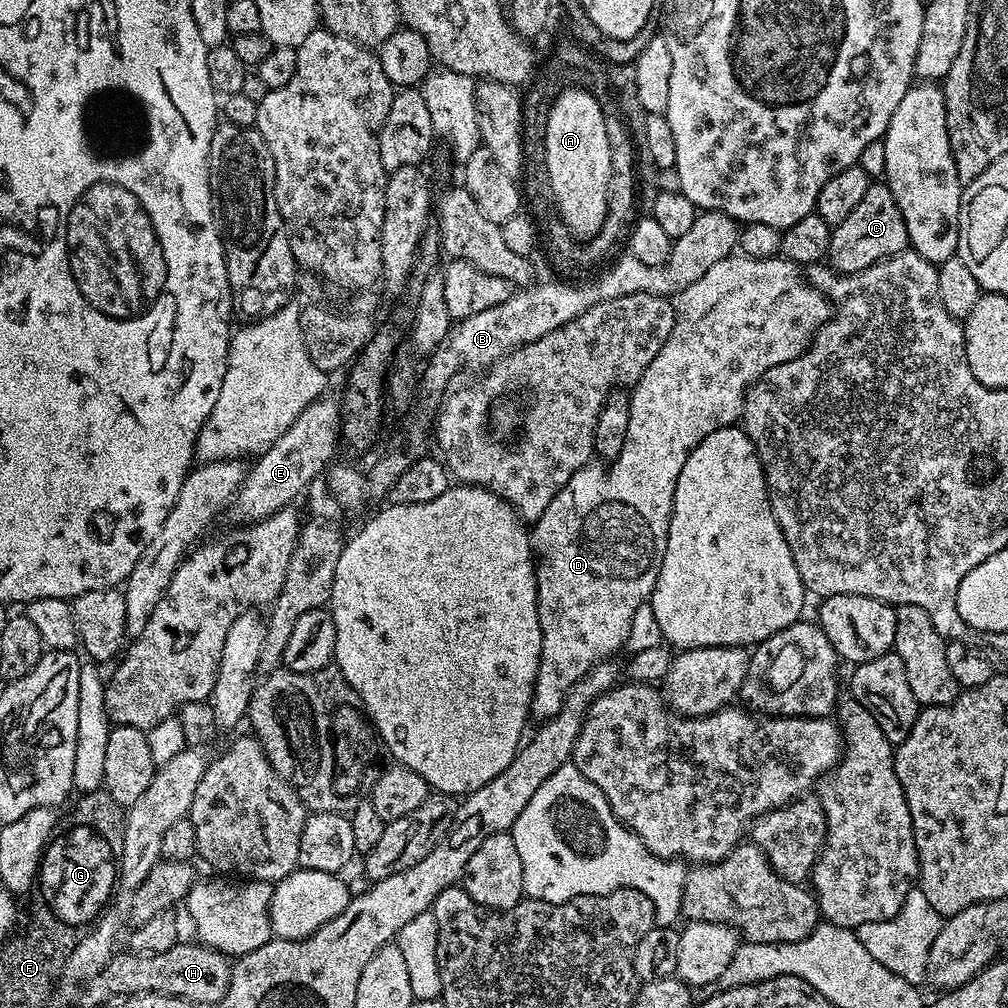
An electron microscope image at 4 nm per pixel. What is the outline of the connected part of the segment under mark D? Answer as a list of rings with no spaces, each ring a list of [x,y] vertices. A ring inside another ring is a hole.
[[[743,254],[727,256],[722,258],[722,262],[710,266],[710,270],[706,270],[706,274],[702,274],[702,278],[698,278],[698,282],[694,282],[694,286],[686,286],[686,290],[682,290],[675,297],[674,307],[676,321],[670,330],[670,338],[666,338],[662,350],[658,350],[658,354],[652,359],[650,366],[646,366],[642,378],[631,389],[628,401],[630,426],[626,430],[626,442],[622,446],[618,458],[611,461],[607,467],[600,462],[589,462],[579,468],[574,474],[574,478],[570,478],[570,482],[566,482],[566,486],[562,486],[562,490],[558,490],[558,494],[554,494],[554,498],[550,502],[550,506],[546,506],[542,518],[538,518],[531,525],[532,555],[536,561],[536,585],[538,586],[538,622],[542,626],[542,654],[538,662],[538,678],[534,682],[532,691],[530,716],[533,721],[543,722],[554,718],[554,714],[558,714],[564,709],[564,699],[568,691],[583,676],[588,675],[589,670],[595,664],[601,664],[602,661],[615,657],[615,652],[627,645],[630,638],[630,622],[634,619],[634,610],[638,610],[638,606],[649,603],[654,586],[658,582],[658,574],[662,570],[662,558],[666,554],[666,538],[672,517],[674,490],[678,482],[678,474],[682,474],[682,466],[686,466],[686,458],[690,458],[692,451],[707,436],[714,434],[714,430],[733,427],[739,421],[736,419],[744,412],[744,395],[748,392],[748,384],[755,385],[763,380],[765,374],[774,366],[778,366],[782,362],[790,362],[803,352],[808,351],[816,332],[834,315],[834,309],[827,295],[821,289],[808,283],[801,265],[783,258],[759,260]]]

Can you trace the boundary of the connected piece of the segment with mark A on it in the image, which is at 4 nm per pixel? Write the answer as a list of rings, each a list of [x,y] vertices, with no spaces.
[[[583,87],[565,89],[549,110],[545,126],[546,168],[556,195],[559,216],[572,236],[596,236],[608,213],[608,187],[612,177],[610,143],[606,138],[606,111]]]

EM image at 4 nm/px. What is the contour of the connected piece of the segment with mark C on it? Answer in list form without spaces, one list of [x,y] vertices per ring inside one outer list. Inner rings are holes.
[[[869,183],[862,202],[846,218],[846,222],[835,225],[832,230],[832,241],[828,247],[827,259],[831,267],[843,274],[860,272],[863,268],[874,266],[879,260],[886,260],[909,247],[906,234],[906,222],[902,222],[902,210],[898,210],[898,202],[894,202],[894,194],[887,183]]]

